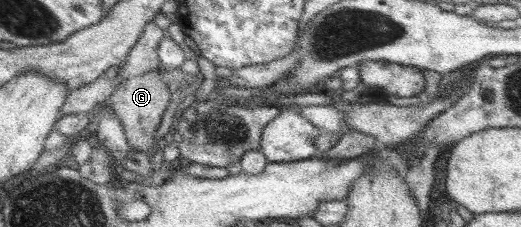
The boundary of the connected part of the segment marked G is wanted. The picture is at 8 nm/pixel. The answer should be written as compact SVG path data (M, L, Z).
M155 68L143 75L125 78L123 82L119 82L117 88L113 88L113 92L109 94L109 98L105 98L102 106L113 110L115 118L121 124L124 139L133 150L152 152L154 145L157 145L153 141L153 135L169 103L170 94L169 87L163 84L159 70Z

